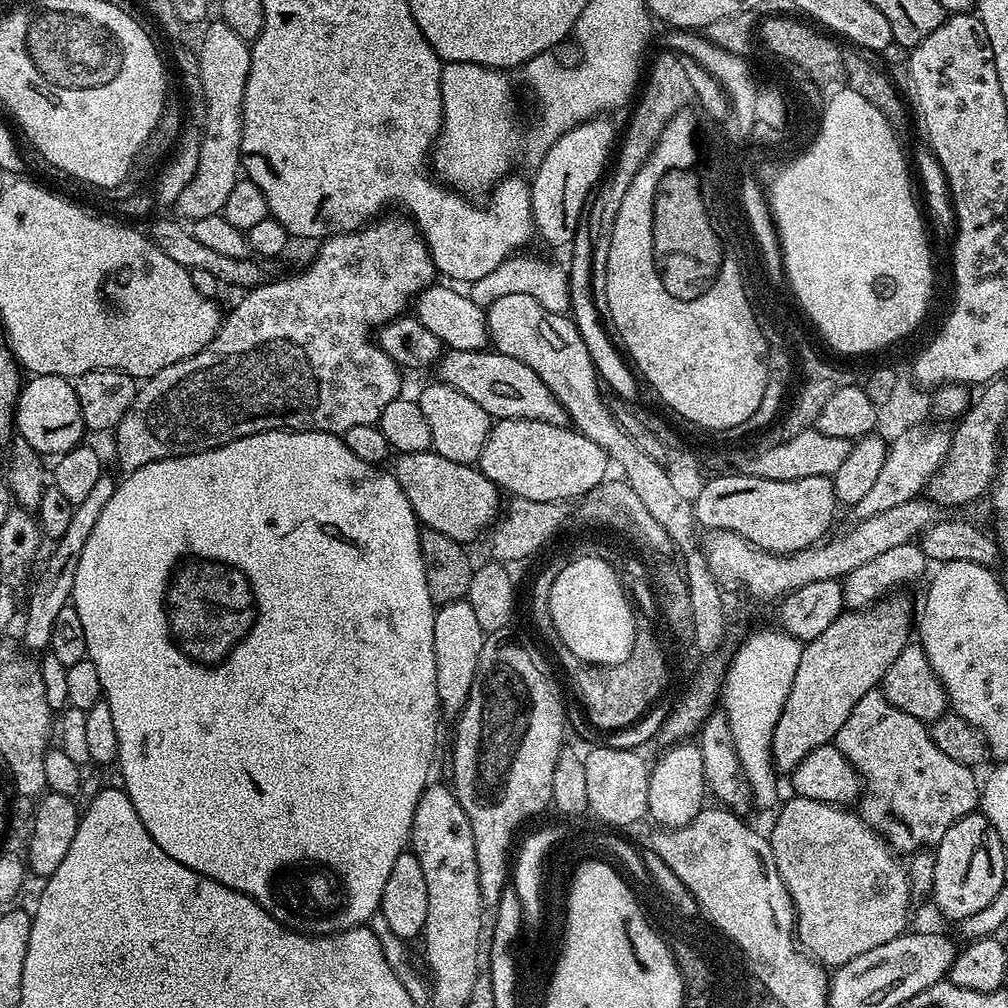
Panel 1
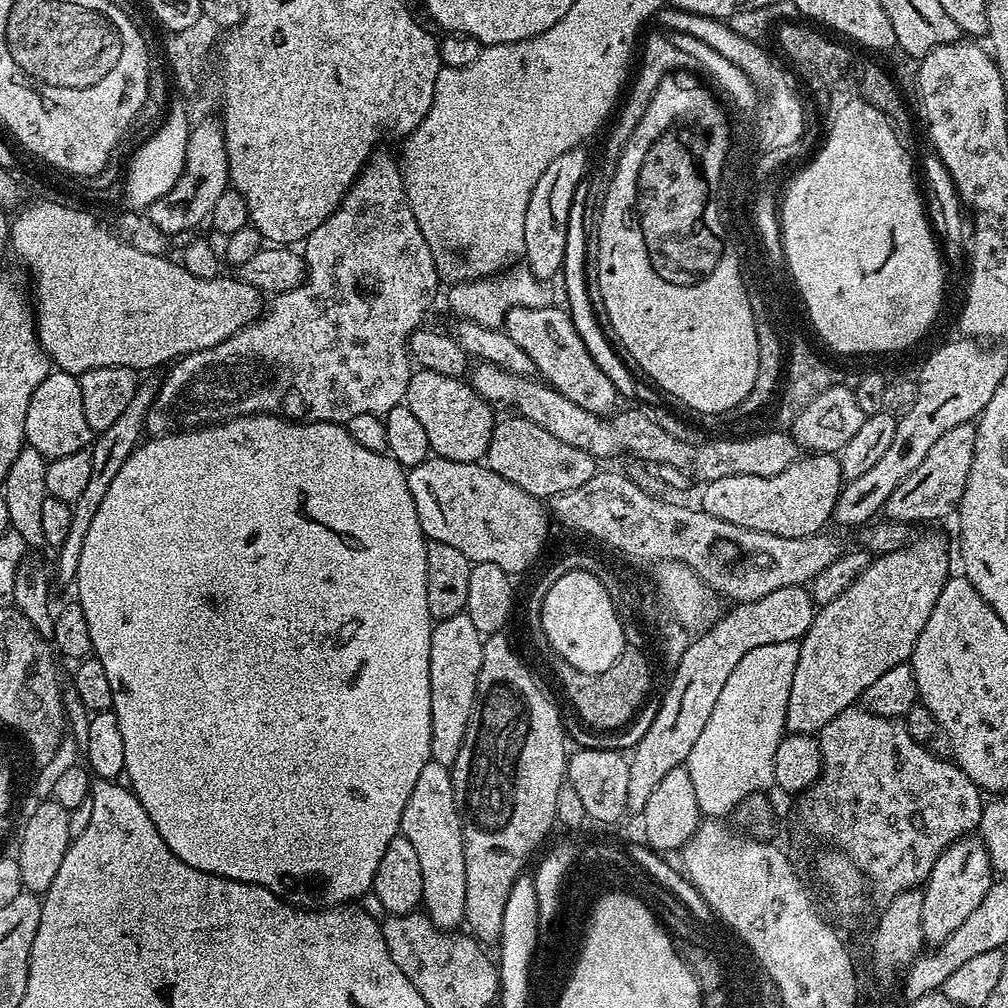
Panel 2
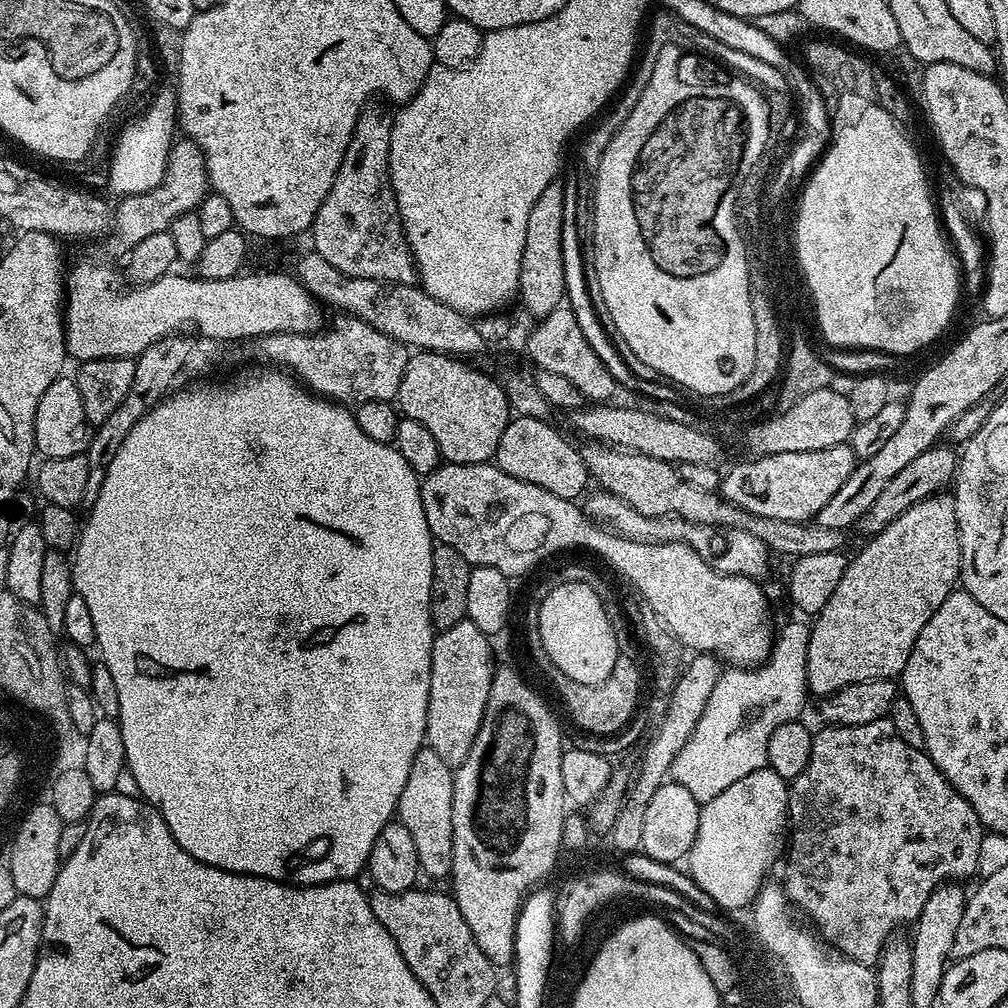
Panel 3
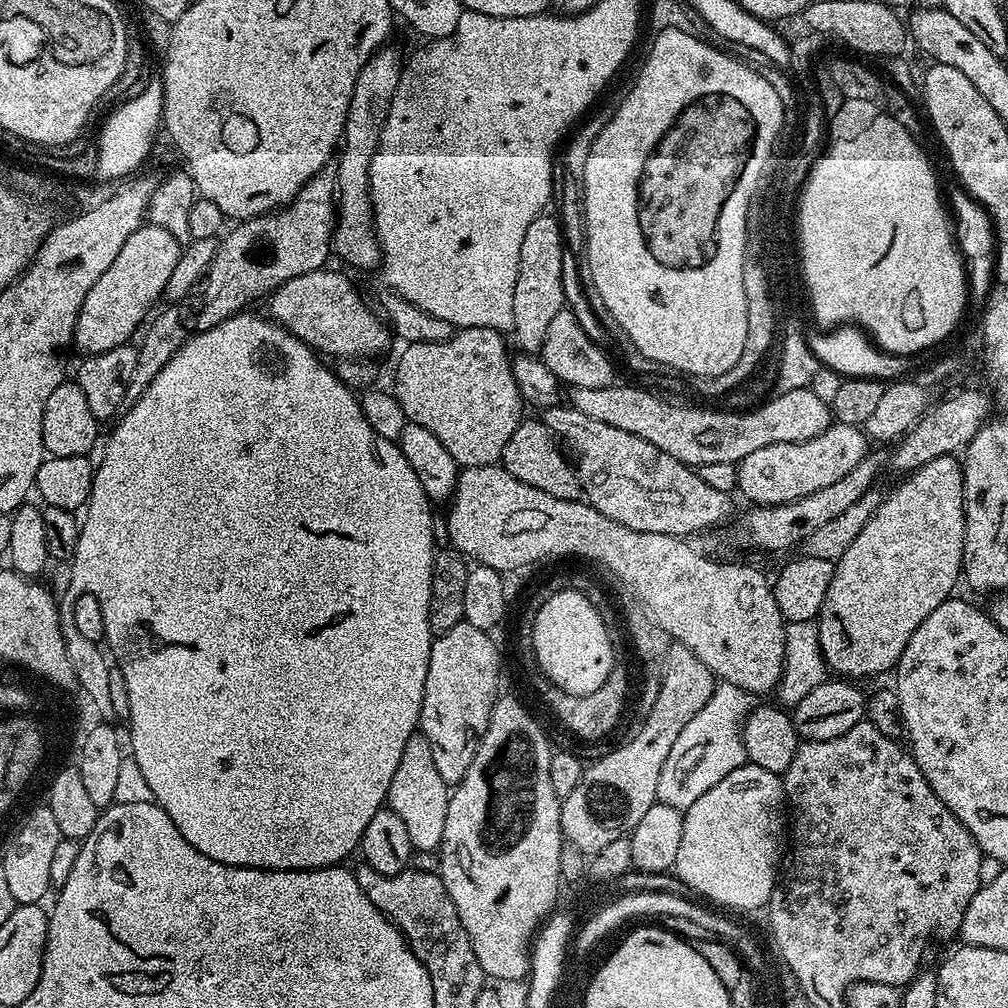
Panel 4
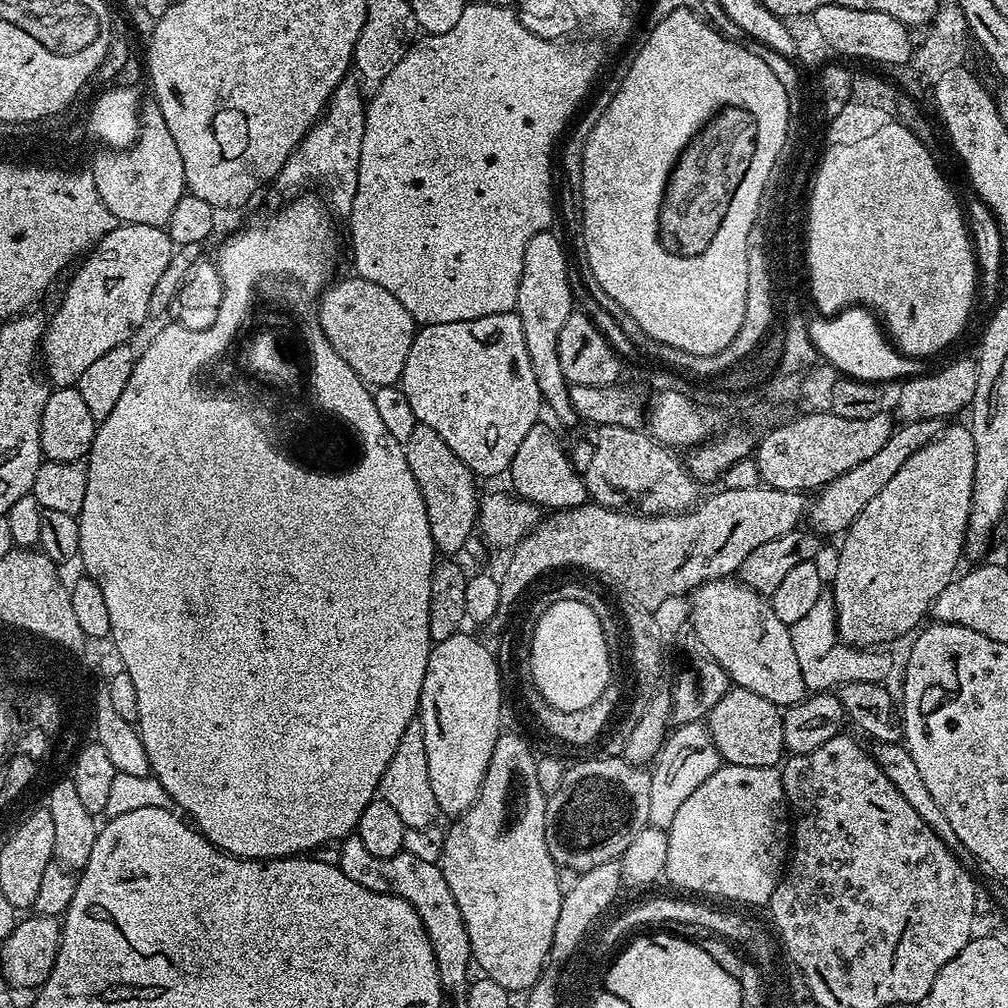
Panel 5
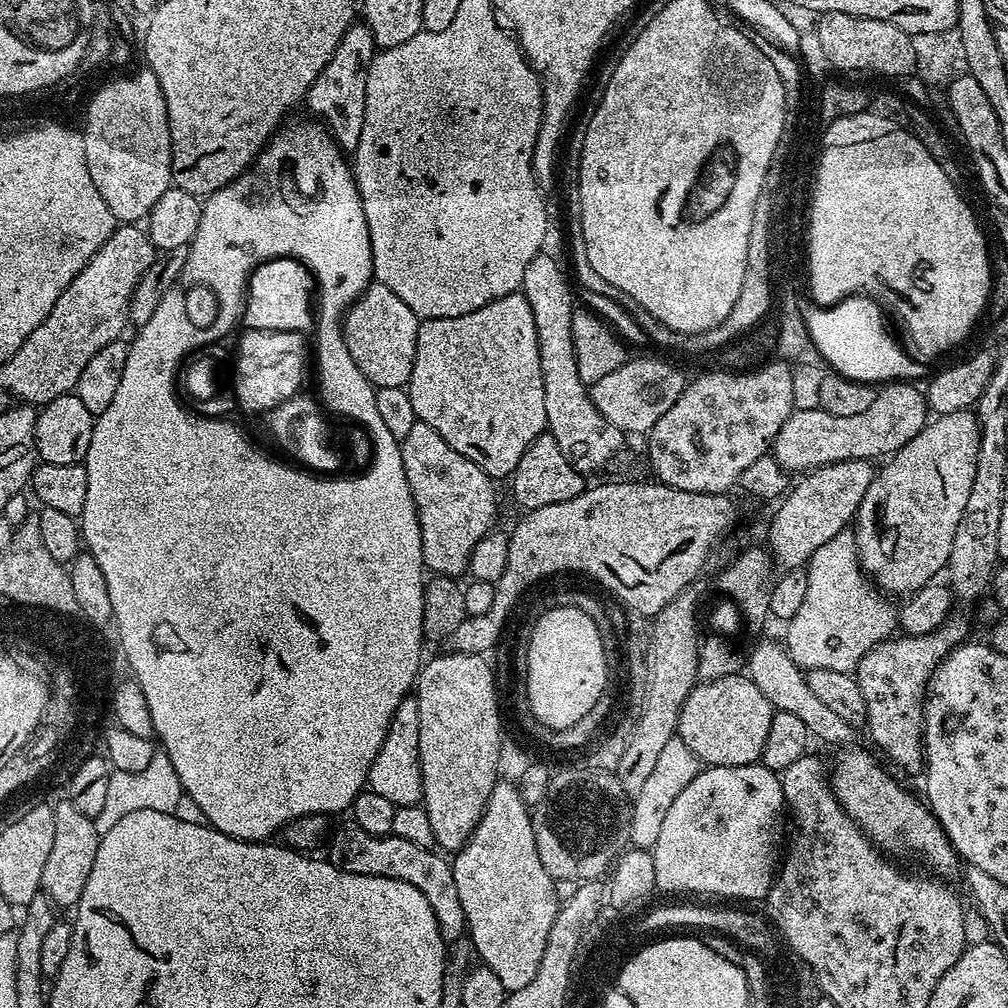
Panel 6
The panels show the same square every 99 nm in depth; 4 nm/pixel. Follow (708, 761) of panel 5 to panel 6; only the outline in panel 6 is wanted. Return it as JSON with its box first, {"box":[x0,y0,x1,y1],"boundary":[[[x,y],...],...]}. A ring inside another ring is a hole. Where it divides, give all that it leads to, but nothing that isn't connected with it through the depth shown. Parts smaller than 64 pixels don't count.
{"box":[628,738,702,850],"boundary":[[[679,738],[666,742],[658,763],[654,765],[654,771],[649,775],[648,781],[638,790],[630,804],[628,818],[628,838],[633,848],[647,848],[649,850],[658,842],[658,834],[662,831],[662,821],[666,819],[666,813],[670,811],[670,805],[674,798],[694,782],[694,778],[702,770],[700,759]]]}

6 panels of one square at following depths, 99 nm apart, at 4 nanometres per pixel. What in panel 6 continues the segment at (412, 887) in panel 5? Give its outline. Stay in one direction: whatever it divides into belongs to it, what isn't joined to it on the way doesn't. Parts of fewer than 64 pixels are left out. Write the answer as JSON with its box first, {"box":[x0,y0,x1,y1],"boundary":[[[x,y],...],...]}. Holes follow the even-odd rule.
{"box":[326,822,468,942],"boundary":[[[354,822],[347,823],[342,825],[337,832],[335,829],[327,841],[326,859],[328,863],[350,874],[385,876],[410,882],[410,886],[422,890],[426,902],[430,902],[430,910],[434,910],[434,918],[438,918],[438,930],[445,942],[451,942],[465,935],[468,919],[462,910],[462,902],[458,898],[458,886],[454,886],[452,866],[447,859],[443,860],[445,857],[439,851],[431,847],[423,848],[412,841],[407,841],[406,838],[393,834],[375,836],[362,830]]]}

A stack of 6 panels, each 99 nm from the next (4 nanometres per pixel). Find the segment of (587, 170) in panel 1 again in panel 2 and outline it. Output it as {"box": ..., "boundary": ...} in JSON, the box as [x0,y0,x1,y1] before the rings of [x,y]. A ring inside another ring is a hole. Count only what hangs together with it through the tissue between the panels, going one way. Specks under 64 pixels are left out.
{"box":[523,147,588,282],"boundary":[[[578,147],[566,150],[566,154],[558,154],[558,158],[554,158],[554,162],[550,162],[550,166],[546,166],[546,171],[542,173],[542,178],[538,178],[538,186],[534,186],[534,194],[530,194],[530,206],[526,206],[526,246],[524,247],[523,259],[526,261],[526,267],[528,267],[528,269],[532,271],[539,280],[545,282],[551,281],[551,276],[554,275],[555,277],[557,273],[561,271],[563,266],[563,254],[566,249],[567,220],[570,218],[571,203],[574,202],[576,187],[585,183],[586,180],[586,177],[584,177],[584,171],[588,168],[588,156],[584,151],[585,149],[583,147]]]}

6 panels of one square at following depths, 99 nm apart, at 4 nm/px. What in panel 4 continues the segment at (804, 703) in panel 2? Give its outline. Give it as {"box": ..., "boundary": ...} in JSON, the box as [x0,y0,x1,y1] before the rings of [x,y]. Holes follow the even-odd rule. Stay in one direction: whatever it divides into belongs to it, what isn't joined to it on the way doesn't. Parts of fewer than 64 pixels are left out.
{"box":[818,456,964,678],"boundary":[[[956,456],[934,458],[934,462],[926,462],[916,472],[907,473],[904,480],[892,493],[885,495],[873,517],[863,526],[861,533],[854,538],[849,548],[842,554],[840,560],[835,561],[836,573],[830,582],[830,590],[826,590],[826,602],[822,602],[818,617],[818,638],[820,652],[824,655],[824,663],[833,673],[844,678],[860,678],[856,676],[876,676],[879,672],[891,673],[896,663],[902,658],[906,650],[906,642],[922,624],[944,602],[949,599],[956,588],[956,583],[962,580],[962,565],[964,563],[964,469]]]}

